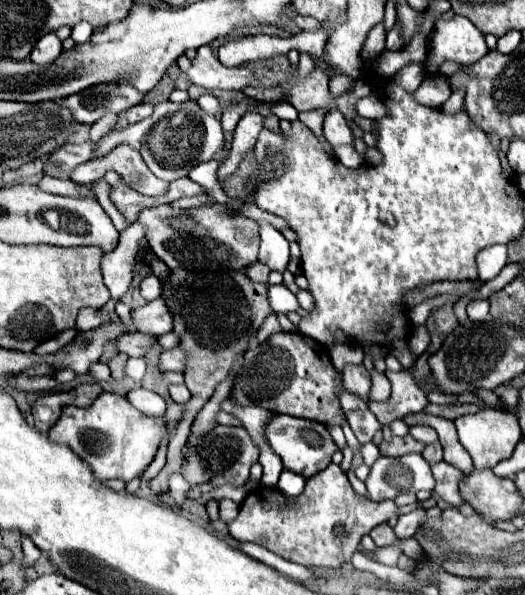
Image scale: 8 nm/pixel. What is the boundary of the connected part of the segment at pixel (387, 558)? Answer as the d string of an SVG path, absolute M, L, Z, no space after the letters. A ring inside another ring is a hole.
M395 546L377 548L374 552L374 560L384 565L395 565L401 555L399 549Z

